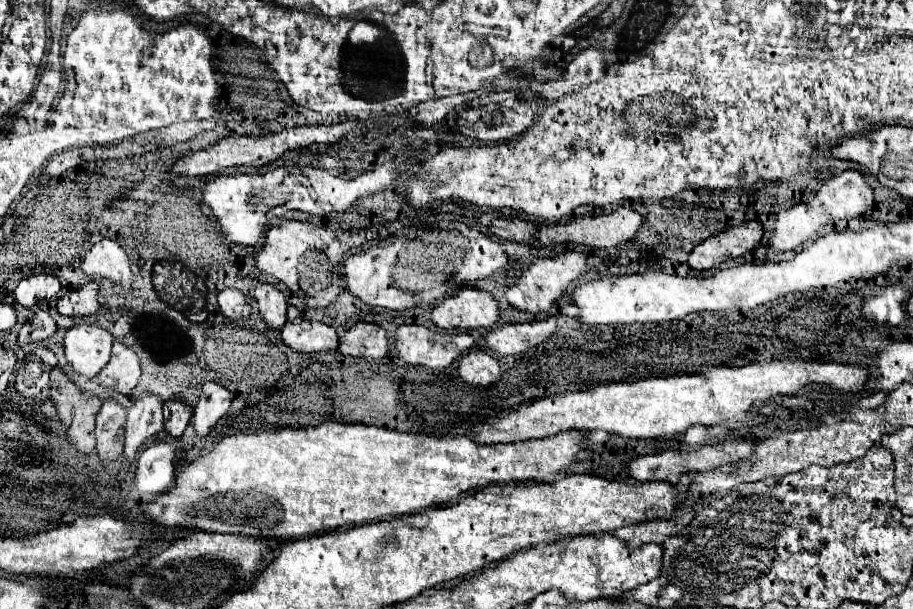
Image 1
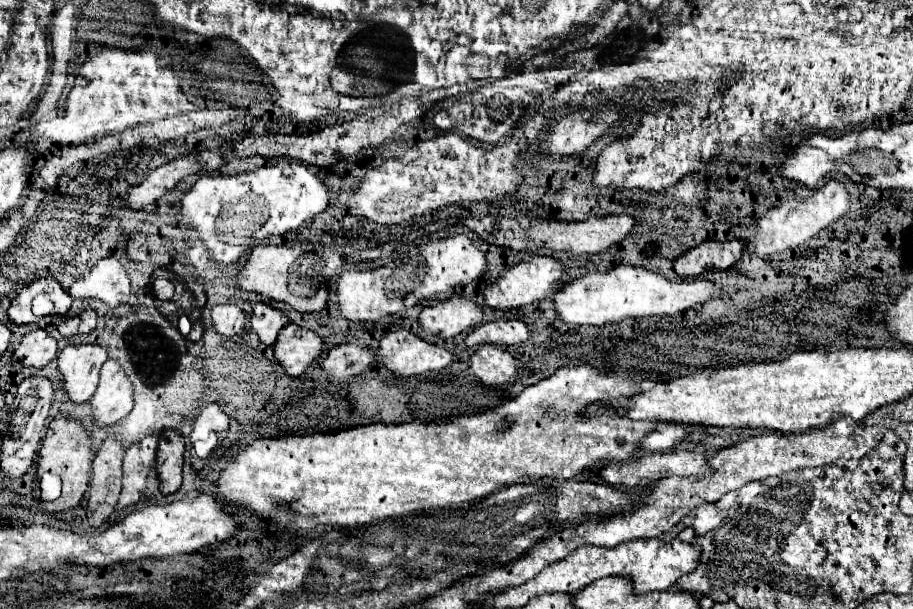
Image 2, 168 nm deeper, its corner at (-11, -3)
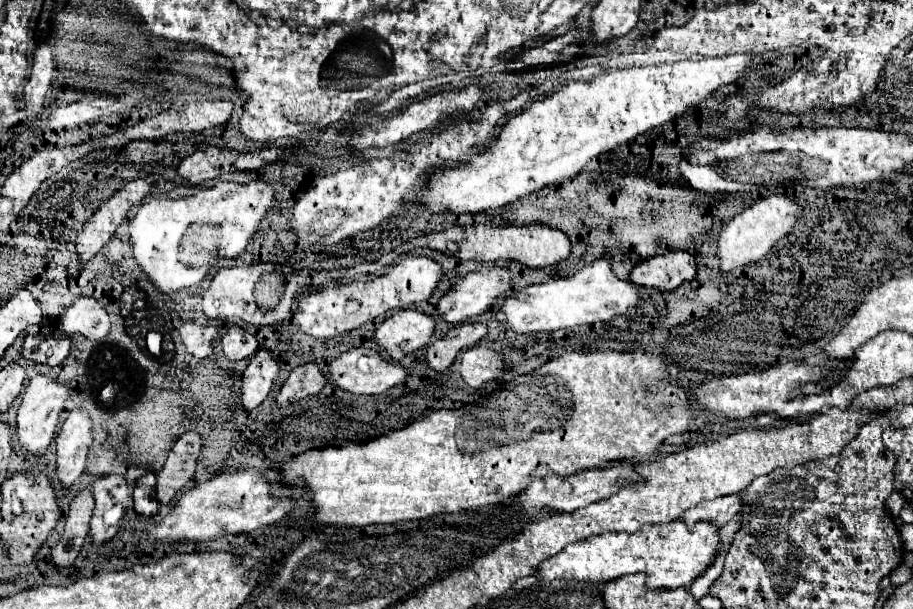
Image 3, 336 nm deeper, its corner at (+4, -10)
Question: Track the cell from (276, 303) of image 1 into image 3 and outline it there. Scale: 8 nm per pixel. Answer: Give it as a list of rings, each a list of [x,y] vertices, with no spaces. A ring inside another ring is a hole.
[[[229,326],[225,336],[221,338],[221,348],[229,360],[239,362],[239,360],[253,356],[257,352],[259,344],[257,344],[257,338],[251,336],[249,332],[245,332],[243,328]]]

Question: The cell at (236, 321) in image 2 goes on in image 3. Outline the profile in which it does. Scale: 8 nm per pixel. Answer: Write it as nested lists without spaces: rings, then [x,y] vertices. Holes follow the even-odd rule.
[[[187,322],[179,328],[179,336],[185,350],[201,360],[213,354],[213,340],[219,336],[219,328]]]

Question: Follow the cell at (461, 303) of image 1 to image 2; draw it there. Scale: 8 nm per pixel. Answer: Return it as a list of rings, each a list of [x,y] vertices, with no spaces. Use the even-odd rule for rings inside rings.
[[[454,295],[446,301],[436,301],[420,313],[420,327],[442,337],[452,339],[482,323],[482,307],[464,295]]]

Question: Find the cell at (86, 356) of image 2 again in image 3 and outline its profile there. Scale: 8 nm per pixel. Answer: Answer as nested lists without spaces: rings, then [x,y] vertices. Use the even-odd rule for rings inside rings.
[[[35,376],[29,380],[21,406],[17,410],[17,440],[21,446],[21,452],[27,456],[43,456],[55,436],[55,428],[59,426],[59,414],[63,410],[65,400],[69,398],[69,388],[65,384],[59,384],[47,376]]]

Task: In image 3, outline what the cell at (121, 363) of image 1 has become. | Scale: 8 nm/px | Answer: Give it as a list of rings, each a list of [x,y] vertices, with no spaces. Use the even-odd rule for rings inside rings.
[[[73,410],[57,434],[55,474],[59,486],[69,490],[85,470],[89,446],[93,442],[91,418],[83,410]]]

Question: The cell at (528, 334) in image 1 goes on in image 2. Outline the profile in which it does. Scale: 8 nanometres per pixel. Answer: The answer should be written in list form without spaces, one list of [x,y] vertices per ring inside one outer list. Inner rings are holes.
[[[510,319],[510,321],[494,321],[494,323],[484,323],[480,327],[476,327],[474,331],[470,331],[466,335],[466,345],[474,347],[474,345],[484,345],[484,343],[492,343],[492,345],[522,345],[530,339],[532,331],[526,323],[518,321],[518,319]]]

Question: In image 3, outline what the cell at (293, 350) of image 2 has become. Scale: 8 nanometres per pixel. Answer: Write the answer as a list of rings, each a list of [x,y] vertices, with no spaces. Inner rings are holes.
[[[261,348],[255,354],[255,358],[251,358],[249,366],[245,368],[245,372],[241,376],[239,400],[241,400],[243,410],[249,412],[249,410],[257,408],[269,396],[277,372],[279,372],[279,366],[277,366],[275,358],[271,356],[269,350]]]

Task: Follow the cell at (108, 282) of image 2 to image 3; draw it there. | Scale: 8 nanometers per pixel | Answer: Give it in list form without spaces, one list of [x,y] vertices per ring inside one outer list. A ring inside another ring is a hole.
[[[79,298],[73,306],[67,308],[63,320],[63,332],[67,336],[81,334],[89,340],[99,340],[109,332],[109,314],[93,298]]]

